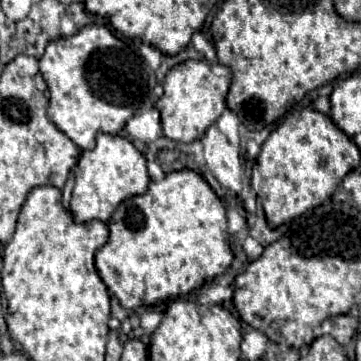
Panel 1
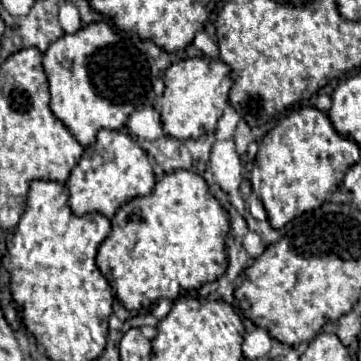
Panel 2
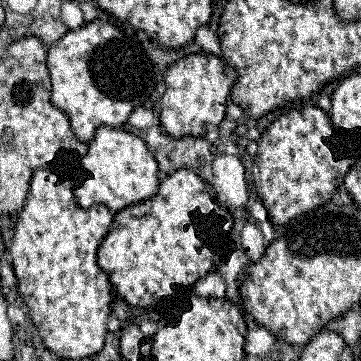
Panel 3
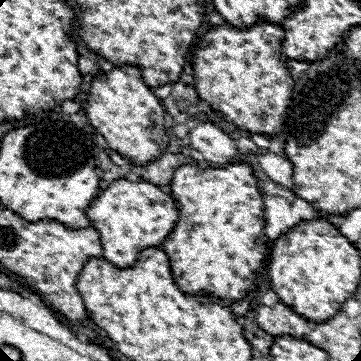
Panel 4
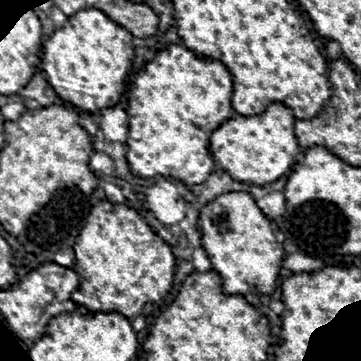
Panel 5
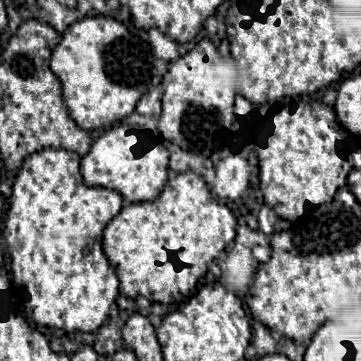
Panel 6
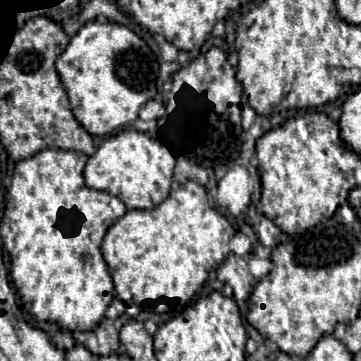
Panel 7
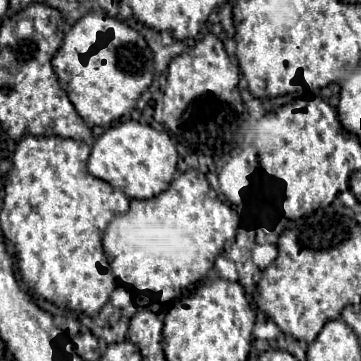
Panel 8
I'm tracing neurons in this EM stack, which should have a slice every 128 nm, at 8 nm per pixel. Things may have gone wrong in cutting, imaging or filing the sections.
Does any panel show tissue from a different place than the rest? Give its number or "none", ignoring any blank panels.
none

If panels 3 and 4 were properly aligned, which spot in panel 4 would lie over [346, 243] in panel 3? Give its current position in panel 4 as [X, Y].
[336, 96]

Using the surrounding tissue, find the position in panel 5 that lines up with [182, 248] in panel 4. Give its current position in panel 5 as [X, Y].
[215, 103]

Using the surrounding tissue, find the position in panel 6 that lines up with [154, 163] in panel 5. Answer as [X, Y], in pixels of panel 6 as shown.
[215, 216]

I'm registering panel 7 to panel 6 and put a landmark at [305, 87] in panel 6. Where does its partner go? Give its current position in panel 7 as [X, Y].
[309, 102]

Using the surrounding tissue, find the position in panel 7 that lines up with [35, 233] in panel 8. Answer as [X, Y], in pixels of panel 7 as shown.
[34, 237]

